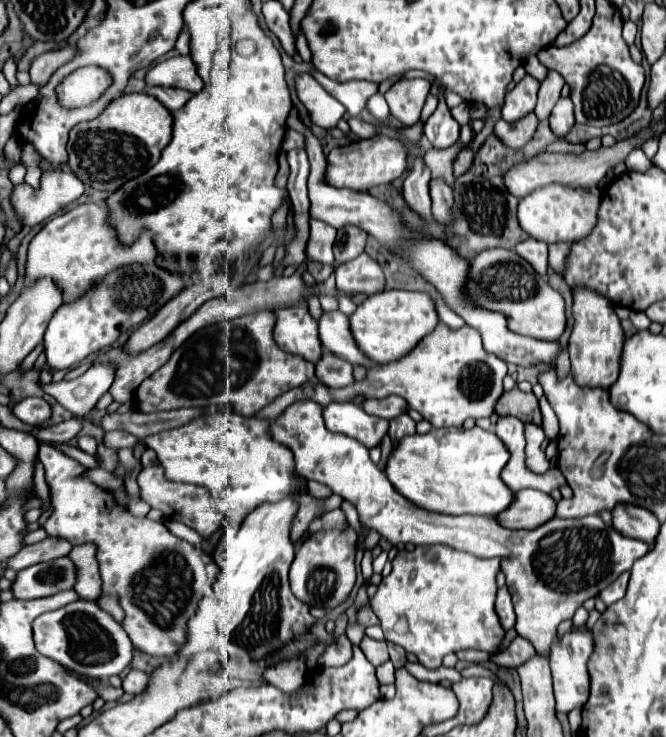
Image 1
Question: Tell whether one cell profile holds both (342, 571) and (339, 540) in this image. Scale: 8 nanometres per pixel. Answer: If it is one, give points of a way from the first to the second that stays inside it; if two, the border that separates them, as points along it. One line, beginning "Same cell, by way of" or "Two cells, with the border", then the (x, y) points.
Same cell, by way of (340, 566)

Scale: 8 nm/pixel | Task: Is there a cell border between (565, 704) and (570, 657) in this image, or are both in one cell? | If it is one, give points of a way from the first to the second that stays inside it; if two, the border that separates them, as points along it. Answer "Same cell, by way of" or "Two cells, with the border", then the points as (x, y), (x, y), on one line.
Same cell, by way of (566, 679)

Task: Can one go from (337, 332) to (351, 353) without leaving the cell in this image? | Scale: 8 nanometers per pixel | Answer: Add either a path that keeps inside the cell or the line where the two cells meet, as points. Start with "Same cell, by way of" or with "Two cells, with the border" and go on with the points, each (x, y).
Same cell, by way of (341, 344)

